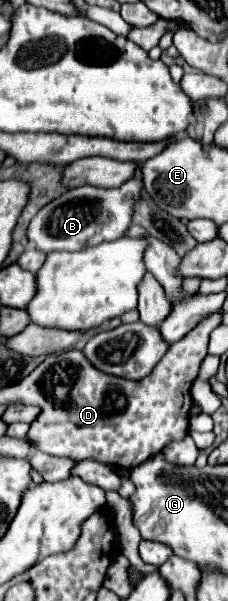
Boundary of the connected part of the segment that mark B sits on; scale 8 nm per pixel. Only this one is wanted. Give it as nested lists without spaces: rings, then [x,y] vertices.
[[[131,178],[123,186],[109,188],[109,190],[91,188],[91,186],[67,190],[65,194],[51,200],[47,206],[43,206],[33,216],[33,220],[29,222],[29,228],[27,228],[27,238],[29,238],[29,242],[35,244],[37,250],[41,250],[45,254],[55,252],[55,250],[75,252],[81,248],[83,250],[93,248],[101,242],[117,240],[123,236],[123,232],[131,224],[133,204],[135,204],[135,200],[139,200],[141,188],[143,188],[141,180]]]

